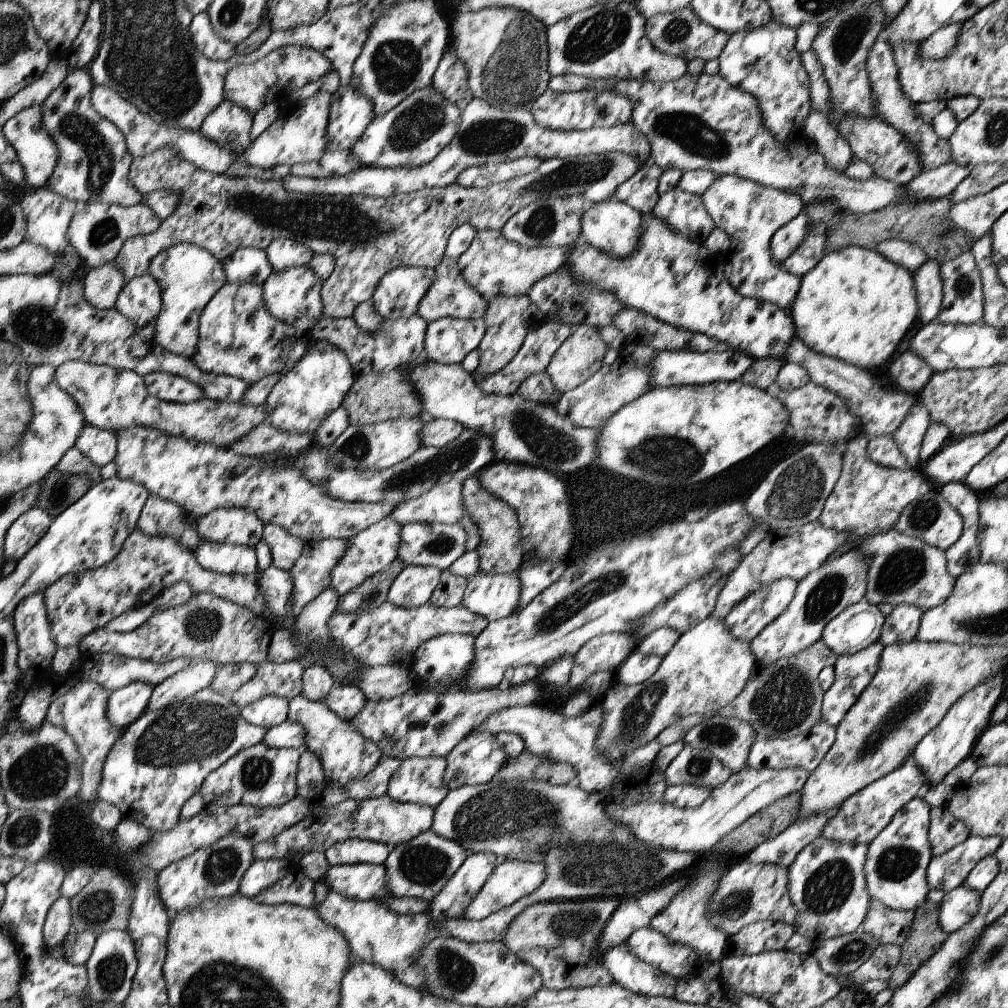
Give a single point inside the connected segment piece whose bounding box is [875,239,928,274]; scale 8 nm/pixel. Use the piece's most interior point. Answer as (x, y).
(911, 256)

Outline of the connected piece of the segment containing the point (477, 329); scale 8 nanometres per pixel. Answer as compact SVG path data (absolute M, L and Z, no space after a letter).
M442 317L428 323L424 348L427 359L441 363L442 365L461 364L462 360L470 352L478 349L485 334L485 318L480 319L456 319Z

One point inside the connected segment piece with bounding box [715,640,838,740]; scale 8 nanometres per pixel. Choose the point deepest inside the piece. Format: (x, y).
(783, 699)

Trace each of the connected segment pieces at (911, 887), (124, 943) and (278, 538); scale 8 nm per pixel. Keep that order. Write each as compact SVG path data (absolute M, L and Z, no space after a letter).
M918 796L890 820L890 824L868 845L864 873L870 897L893 910L916 910L930 892L926 870L932 861L928 841L931 808Z
M110 930L100 934L95 949L85 965L88 978L86 1000L96 1002L116 1002L124 1004L131 994L135 974L139 968L139 958L135 950L135 940L127 930Z
M266 524L263 529L263 540L270 548L274 567L290 571L303 555L305 542L297 536L292 536L282 526Z

